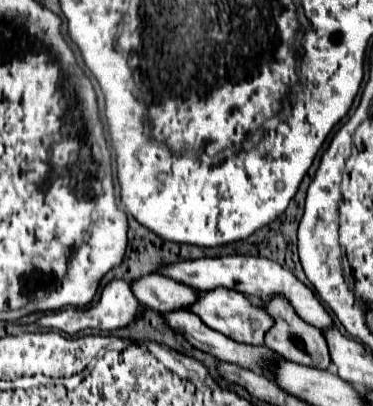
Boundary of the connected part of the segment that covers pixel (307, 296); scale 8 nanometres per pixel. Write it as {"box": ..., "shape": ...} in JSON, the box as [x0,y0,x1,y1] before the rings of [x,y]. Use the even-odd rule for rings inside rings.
{"box":[159,255,333,329],"shape":[[[231,255],[231,257],[215,257],[215,259],[197,259],[197,261],[183,261],[183,263],[175,263],[175,265],[167,265],[159,271],[161,275],[167,275],[175,281],[187,283],[191,287],[195,287],[197,291],[211,291],[217,287],[225,287],[225,289],[235,289],[247,297],[253,297],[257,301],[271,301],[273,295],[283,295],[285,299],[289,299],[291,307],[295,309],[295,313],[309,325],[323,329],[333,327],[333,319],[331,315],[325,311],[325,307],[319,303],[319,299],[315,297],[315,293],[303,285],[291,271],[283,269],[279,263],[263,259],[263,257],[249,257],[249,255]]]}

